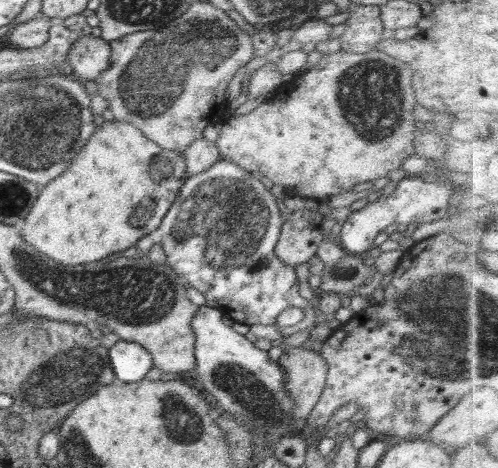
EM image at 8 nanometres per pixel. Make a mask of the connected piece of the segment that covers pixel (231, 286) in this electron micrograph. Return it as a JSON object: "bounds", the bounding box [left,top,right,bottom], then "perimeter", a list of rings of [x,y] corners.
{"bounds":[157,158,321,337],"perimeter":[[[220,158],[216,164],[212,164],[212,166],[208,168],[208,171],[202,172],[202,174],[198,174],[198,176],[189,176],[186,182],[180,187],[180,192],[168,209],[167,214],[162,217],[160,226],[157,230],[161,235],[160,244],[167,256],[166,263],[170,265],[170,268],[172,268],[178,276],[184,278],[186,285],[196,288],[196,290],[199,290],[204,295],[204,298],[207,300],[206,305],[217,308],[220,310],[223,317],[230,318],[234,322],[241,322],[242,324],[248,324],[249,326],[252,324],[274,326],[274,324],[276,324],[276,318],[278,318],[278,315],[283,309],[295,306],[296,308],[302,308],[305,314],[303,321],[300,321],[298,326],[279,327],[279,333],[285,337],[296,334],[297,330],[304,330],[310,327],[314,328],[314,326],[321,321],[321,316],[317,312],[317,309],[312,306],[312,303],[298,293],[299,282],[296,278],[294,268],[284,264],[275,253],[275,246],[278,243],[281,233],[280,225],[283,223],[283,218],[280,214],[281,211],[278,209],[278,205],[276,205],[276,198],[265,186],[253,181],[248,172],[244,168],[240,168],[238,164]]]}

